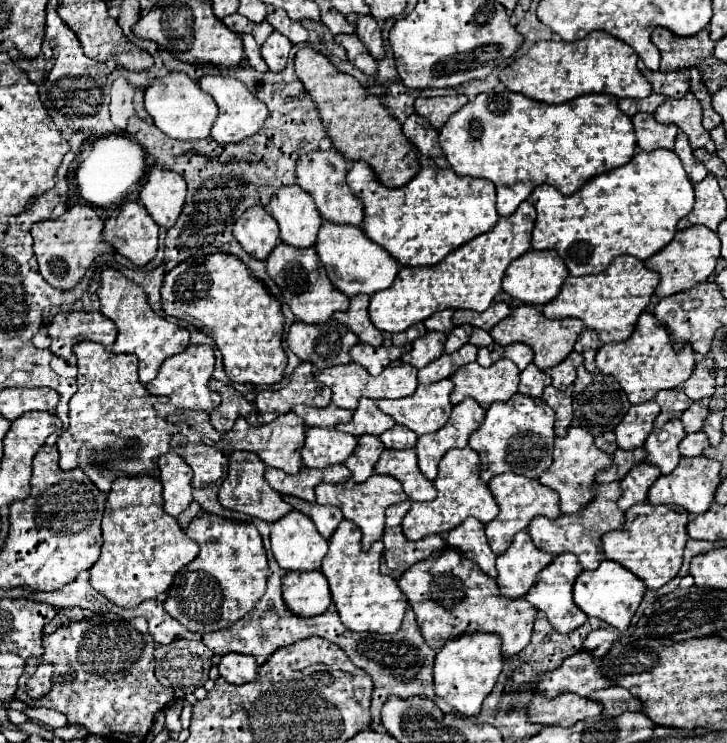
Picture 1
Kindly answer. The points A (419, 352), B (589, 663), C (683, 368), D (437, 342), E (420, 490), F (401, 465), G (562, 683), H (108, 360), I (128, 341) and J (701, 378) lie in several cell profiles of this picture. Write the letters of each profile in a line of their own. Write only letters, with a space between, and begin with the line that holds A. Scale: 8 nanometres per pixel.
A D
B G
C
E F
H
I
J

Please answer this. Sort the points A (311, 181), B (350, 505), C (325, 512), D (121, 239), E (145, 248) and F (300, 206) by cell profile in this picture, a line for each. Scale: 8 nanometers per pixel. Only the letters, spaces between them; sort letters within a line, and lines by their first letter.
A
B
C
D E
F

